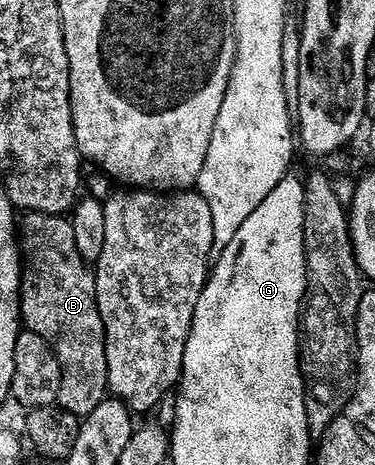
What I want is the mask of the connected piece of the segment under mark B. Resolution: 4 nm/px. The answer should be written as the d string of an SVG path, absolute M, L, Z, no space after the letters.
M24 213L21 218L21 261L23 263L23 288L19 292L19 305L21 307L21 322L26 329L31 330L37 336L41 336L51 345L51 351L57 356L61 364L63 379L61 380L61 392L57 403L59 409L69 412L79 419L85 419L97 408L97 404L106 402L109 397L109 360L107 359L107 337L105 336L105 324L101 320L101 312L97 304L97 288L95 287L95 275L92 267L77 252L77 239L73 236L73 228L66 217L58 214L32 214Z

